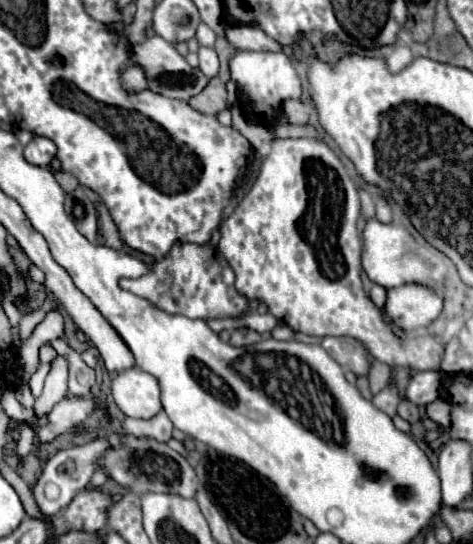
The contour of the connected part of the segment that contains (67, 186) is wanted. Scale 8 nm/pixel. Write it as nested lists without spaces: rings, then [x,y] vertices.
[[[55,171],[55,179],[65,193],[71,193],[79,185],[79,181],[71,173],[65,173],[65,171]]]

